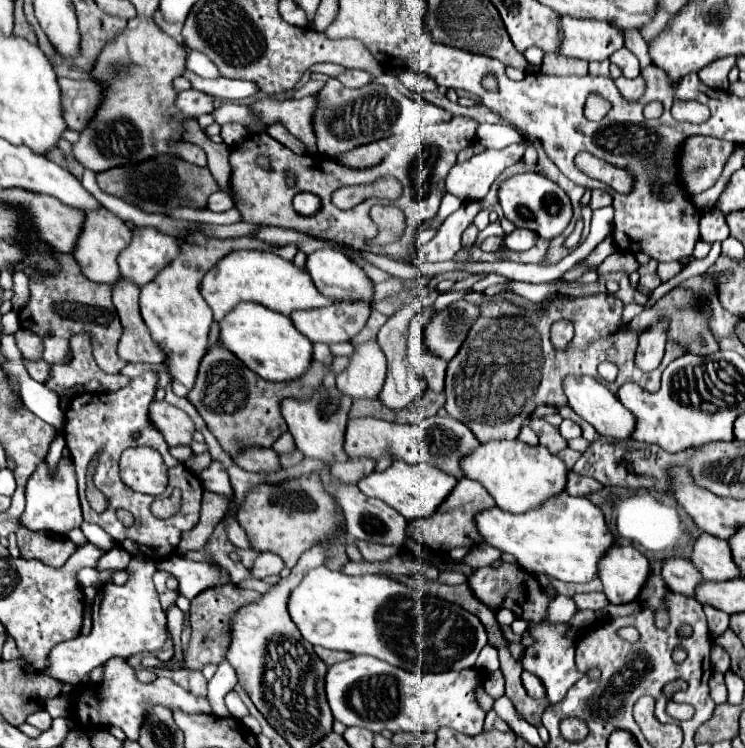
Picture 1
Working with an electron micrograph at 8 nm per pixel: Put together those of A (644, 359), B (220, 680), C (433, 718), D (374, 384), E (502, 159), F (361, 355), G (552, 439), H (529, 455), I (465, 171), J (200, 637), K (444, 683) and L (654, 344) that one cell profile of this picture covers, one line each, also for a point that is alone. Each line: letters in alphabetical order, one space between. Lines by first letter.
A L
B
C K
D F
E I
G
H
J

